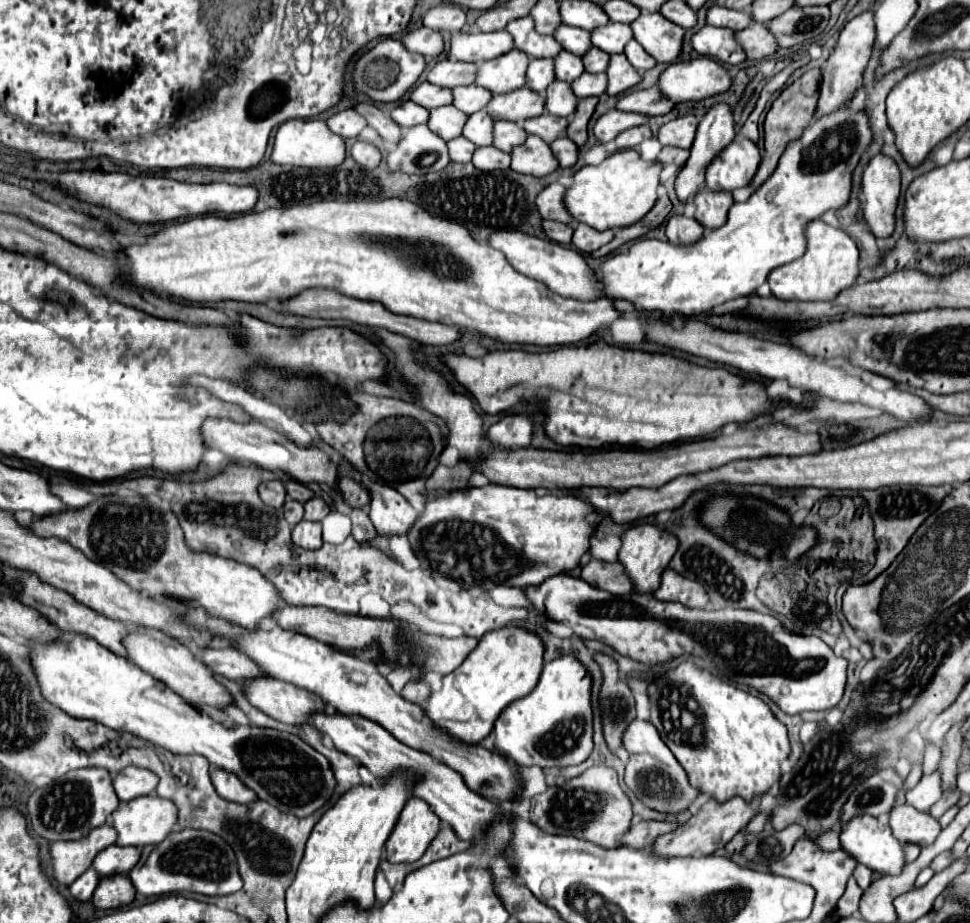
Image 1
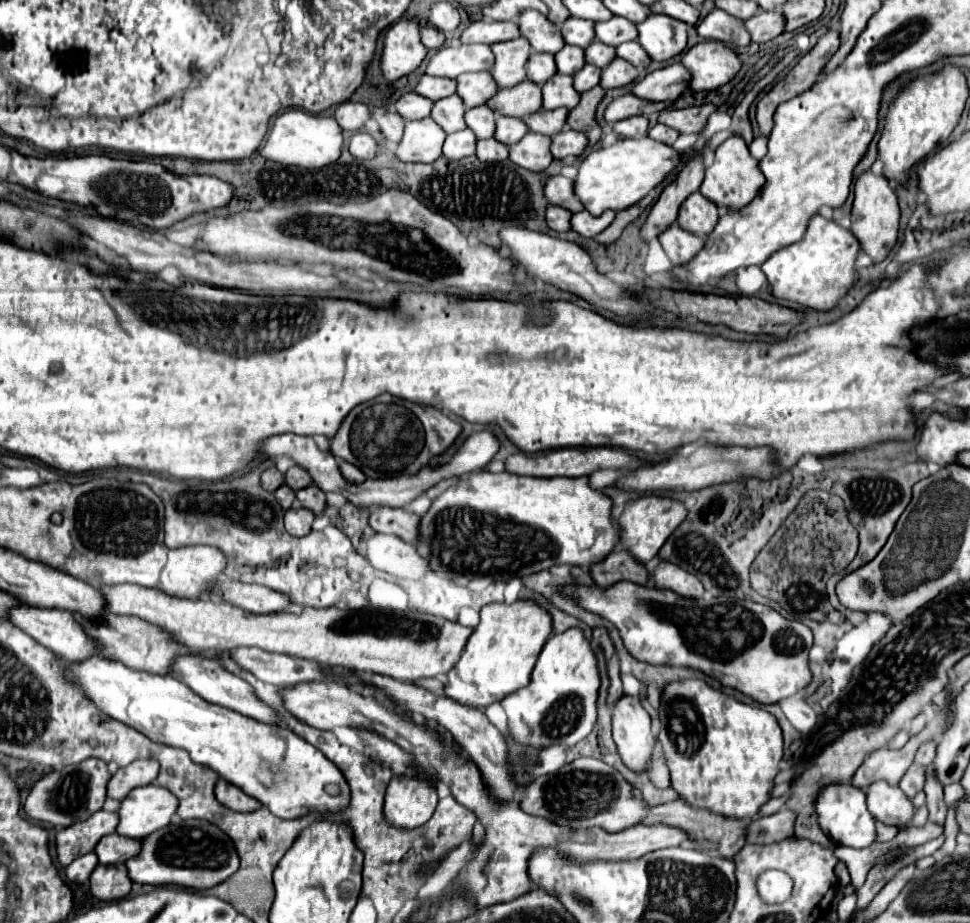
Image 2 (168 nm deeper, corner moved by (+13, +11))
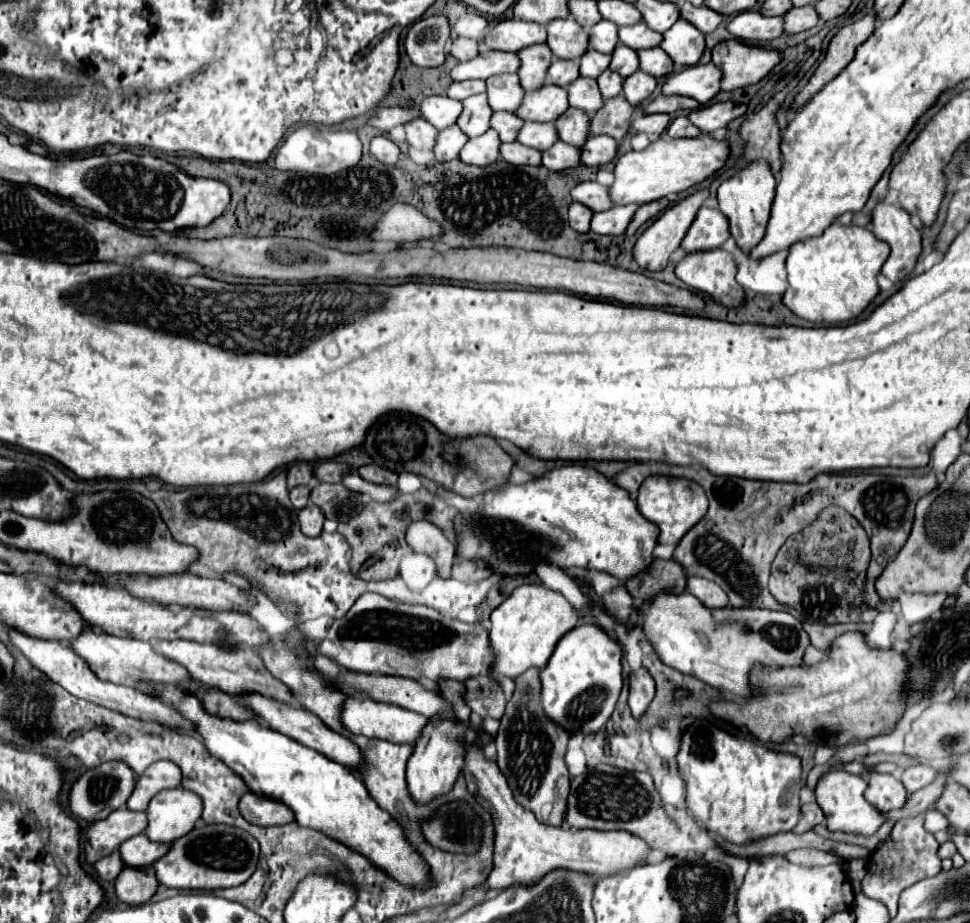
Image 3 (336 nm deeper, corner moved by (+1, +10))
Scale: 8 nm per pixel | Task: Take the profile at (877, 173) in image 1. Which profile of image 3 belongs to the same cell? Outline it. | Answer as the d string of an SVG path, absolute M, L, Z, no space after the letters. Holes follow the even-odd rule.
M880 199L872 211L872 233L890 245L890 255L882 265L882 273L892 281L902 281L914 269L920 255L920 231L912 225L910 215Z

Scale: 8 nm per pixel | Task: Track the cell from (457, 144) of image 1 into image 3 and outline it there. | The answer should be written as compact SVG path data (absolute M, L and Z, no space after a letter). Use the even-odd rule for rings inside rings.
M488 129L484 135L468 139L468 143L460 151L460 159L468 165L490 165L498 159L500 139L494 129Z

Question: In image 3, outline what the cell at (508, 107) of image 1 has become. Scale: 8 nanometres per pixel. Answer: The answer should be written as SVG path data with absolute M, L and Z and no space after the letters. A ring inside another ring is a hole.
M546 83L540 89L524 95L516 115L522 121L546 123L546 121L556 121L566 109L568 109L566 89L552 85L552 83Z

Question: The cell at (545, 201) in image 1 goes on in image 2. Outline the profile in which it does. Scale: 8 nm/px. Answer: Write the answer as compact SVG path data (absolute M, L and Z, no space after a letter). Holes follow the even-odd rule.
M564 176L548 178L548 182L546 182L546 198L548 198L550 204L562 206L562 208L572 210L572 212L584 210L582 202L574 194L574 180L564 178Z

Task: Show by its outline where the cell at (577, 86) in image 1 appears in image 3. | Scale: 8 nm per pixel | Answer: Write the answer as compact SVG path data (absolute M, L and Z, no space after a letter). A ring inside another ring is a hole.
M606 69L596 81L598 81L600 93L604 99L610 99L610 97L622 93L622 77L610 69Z

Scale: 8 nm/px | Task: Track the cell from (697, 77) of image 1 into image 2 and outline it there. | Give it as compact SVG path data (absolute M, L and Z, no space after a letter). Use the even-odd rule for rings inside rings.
M722 42L696 44L682 54L682 64L692 74L692 90L716 90L730 82L742 68L738 54Z

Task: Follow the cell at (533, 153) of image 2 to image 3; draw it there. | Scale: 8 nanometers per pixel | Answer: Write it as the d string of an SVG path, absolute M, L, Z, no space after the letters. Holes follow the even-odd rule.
M556 141L550 149L542 151L542 165L550 171L562 171L562 169L570 169L576 167L580 163L578 157L578 147Z

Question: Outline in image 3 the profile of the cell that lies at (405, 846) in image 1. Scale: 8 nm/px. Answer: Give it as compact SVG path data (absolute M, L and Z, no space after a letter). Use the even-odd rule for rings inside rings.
M444 681L444 683L440 683L440 691L442 691L442 695L446 695L446 699L450 699L450 703L454 703L456 717L462 721L462 725L450 723L444 717L432 717L430 723L424 727L424 731L414 747L414 753L410 755L408 765L406 765L406 783L408 783L410 797L416 805L426 805L426 803L434 801L436 797L450 793L462 771L462 755L464 755L462 743L466 739L468 717L470 717L470 709L466 707L466 703L462 699L464 687L460 681Z

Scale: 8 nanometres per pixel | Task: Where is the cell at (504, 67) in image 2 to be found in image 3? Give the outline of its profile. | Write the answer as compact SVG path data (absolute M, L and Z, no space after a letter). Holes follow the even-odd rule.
M546 43L530 45L530 47L524 47L522 51L518 51L518 57L520 57L518 77L520 77L522 89L524 91L534 91L534 89L542 87L546 71L552 63L550 47Z

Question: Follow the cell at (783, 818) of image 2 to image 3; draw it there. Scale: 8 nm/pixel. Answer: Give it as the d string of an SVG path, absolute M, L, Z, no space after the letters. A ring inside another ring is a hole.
M816 803L802 805L800 807L800 815L802 815L802 819L798 821L798 827L794 827L794 833L810 831L814 825L818 825L818 823L824 821L824 813L822 813L822 809Z

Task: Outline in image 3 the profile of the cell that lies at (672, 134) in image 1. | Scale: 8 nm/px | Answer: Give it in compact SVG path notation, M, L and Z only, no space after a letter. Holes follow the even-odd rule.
M714 103L714 105L704 105L700 109L694 109L688 119L694 123L702 133L708 131L718 131L726 127L732 119L740 117L746 113L746 105L738 103Z

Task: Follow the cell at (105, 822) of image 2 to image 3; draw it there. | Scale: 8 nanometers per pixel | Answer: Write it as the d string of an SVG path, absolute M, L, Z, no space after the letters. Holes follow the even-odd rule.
M118 809L102 821L94 821L86 829L84 859L86 863L96 863L100 857L110 855L118 845L146 827L146 813L136 813L130 809Z

